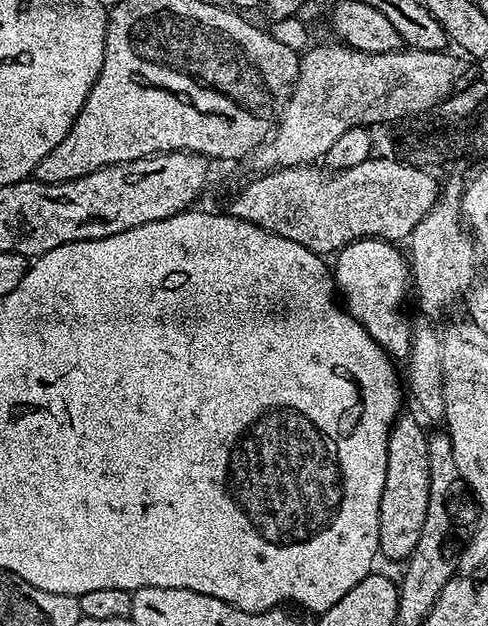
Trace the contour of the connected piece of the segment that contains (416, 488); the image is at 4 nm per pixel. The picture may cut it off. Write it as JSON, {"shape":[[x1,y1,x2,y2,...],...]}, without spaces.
{"shape":[[400,417,391,427,391,436,387,442,385,489,381,489,379,506,379,555,399,561,406,561,413,553,421,538,421,528,425,525,429,509,428,432,423,431,424,424,418,418,415,419]]}

